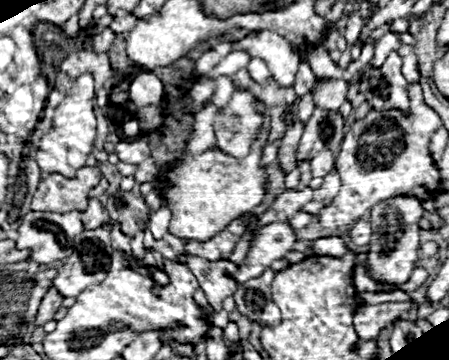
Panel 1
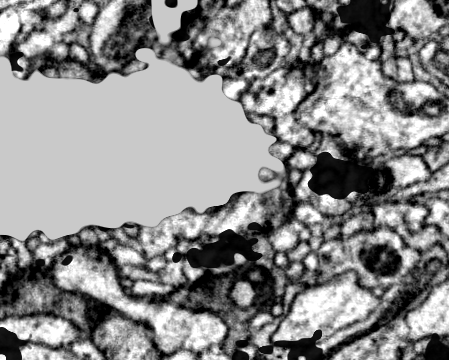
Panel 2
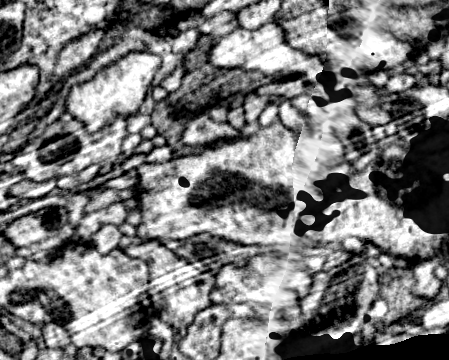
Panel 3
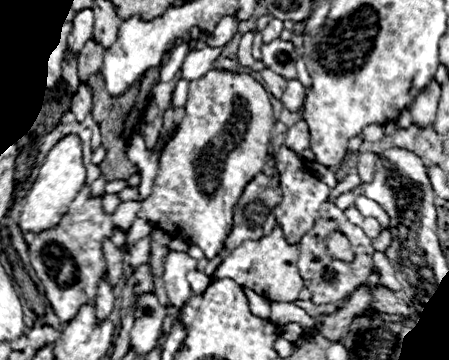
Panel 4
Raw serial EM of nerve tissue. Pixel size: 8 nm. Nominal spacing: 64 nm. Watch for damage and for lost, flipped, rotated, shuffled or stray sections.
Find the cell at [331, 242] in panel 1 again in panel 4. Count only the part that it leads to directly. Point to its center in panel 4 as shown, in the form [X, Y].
[366, 208]

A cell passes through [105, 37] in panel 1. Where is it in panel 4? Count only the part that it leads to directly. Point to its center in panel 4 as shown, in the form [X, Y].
[81, 103]

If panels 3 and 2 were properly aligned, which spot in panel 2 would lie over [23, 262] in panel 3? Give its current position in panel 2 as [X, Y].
[415, 142]

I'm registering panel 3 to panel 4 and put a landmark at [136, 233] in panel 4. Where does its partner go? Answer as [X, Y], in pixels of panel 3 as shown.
[120, 175]

